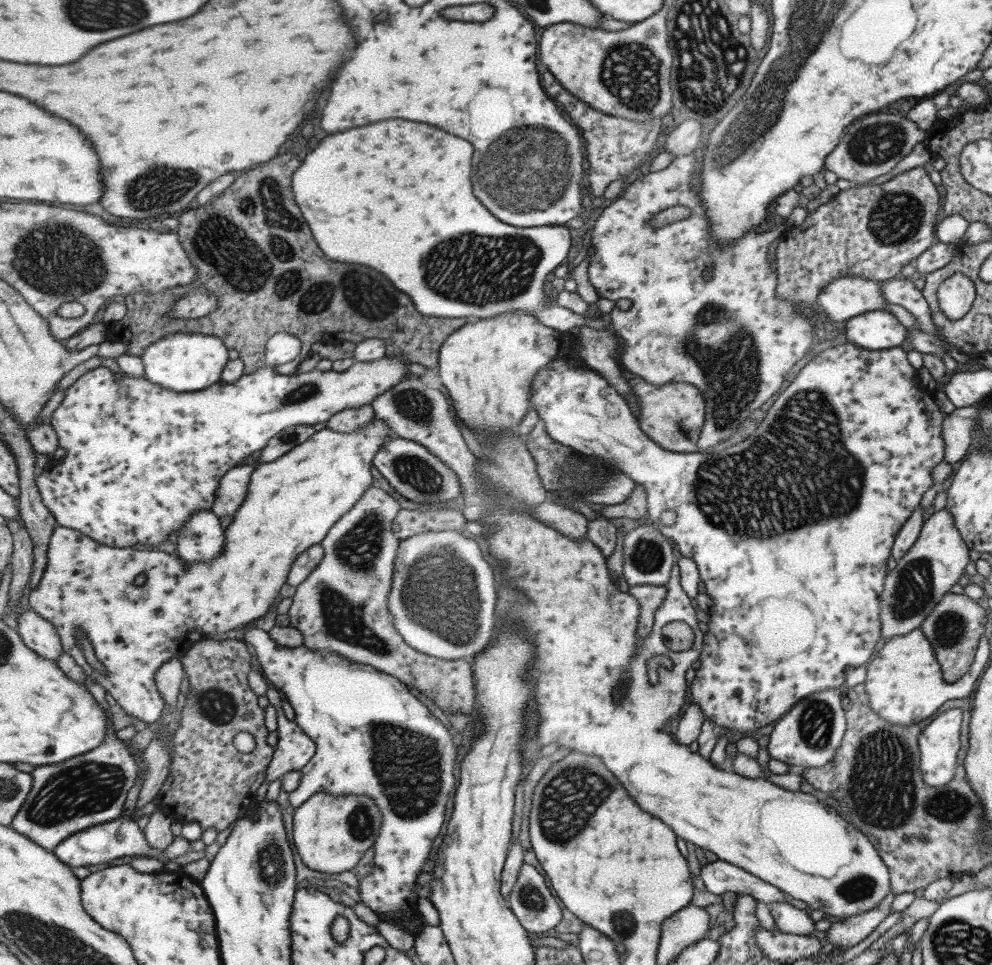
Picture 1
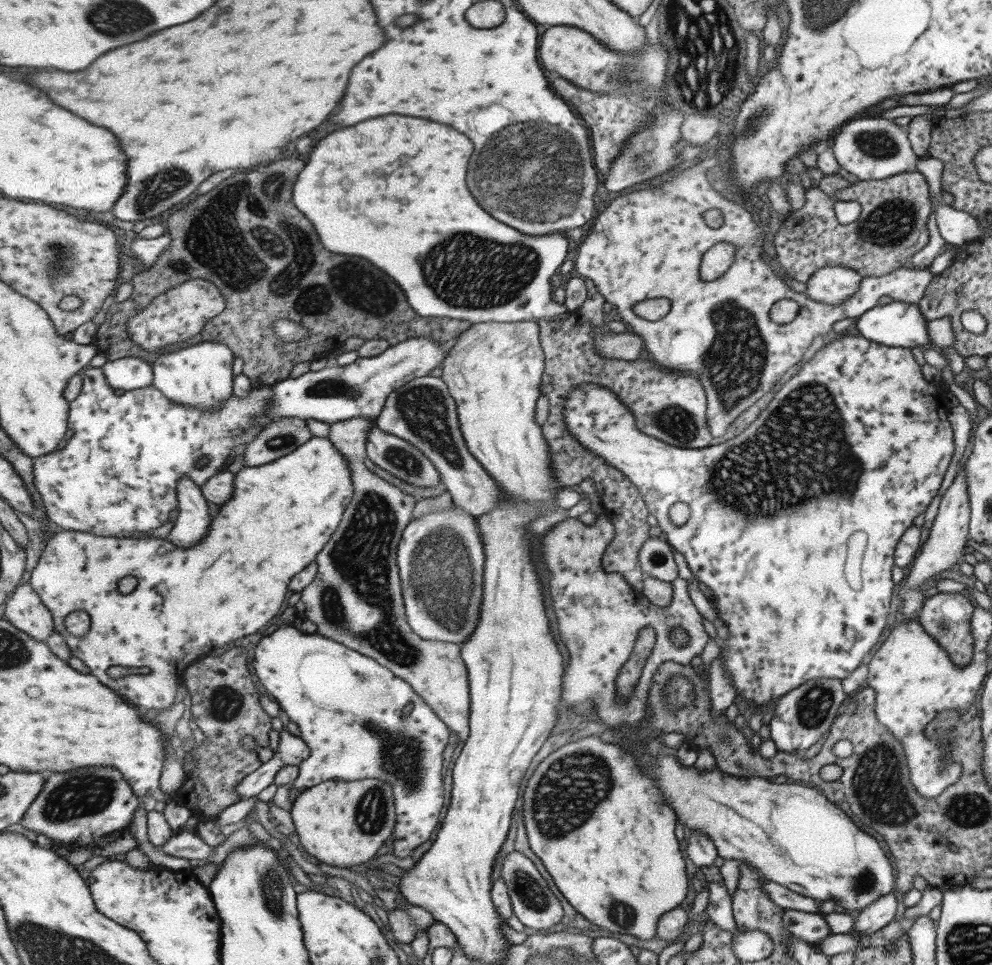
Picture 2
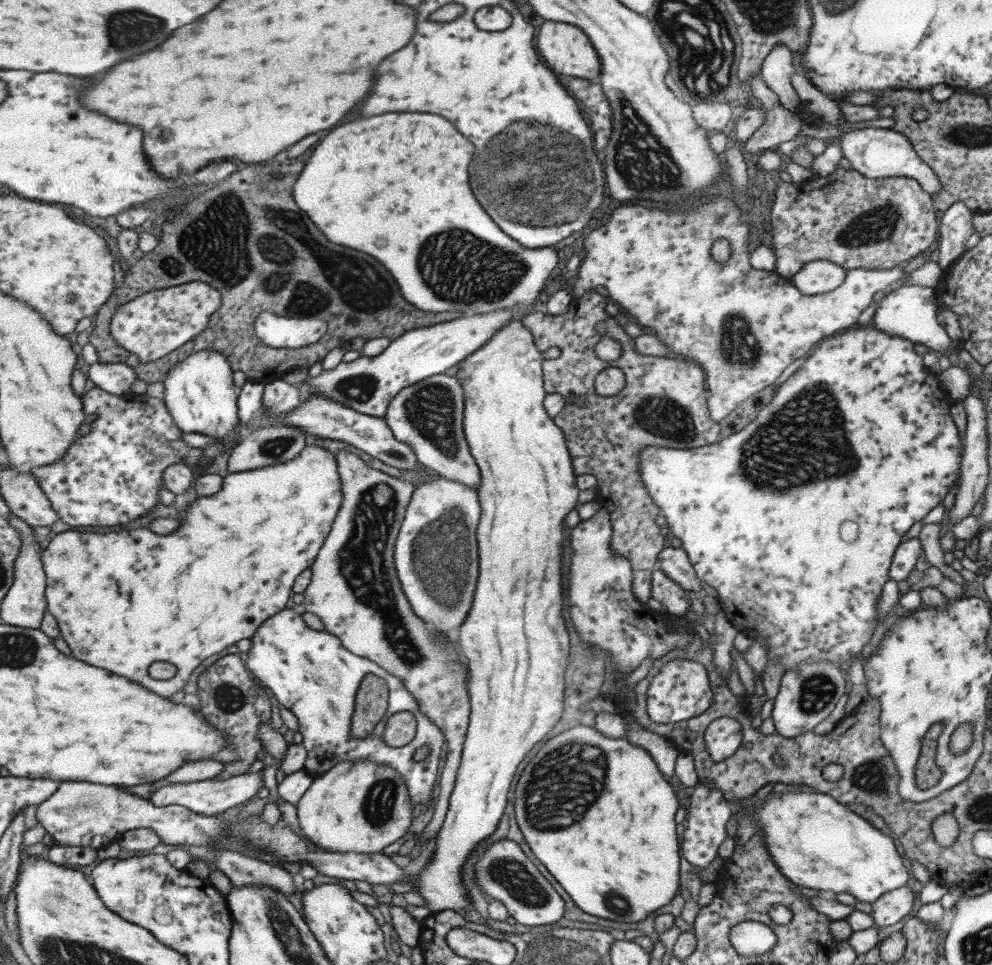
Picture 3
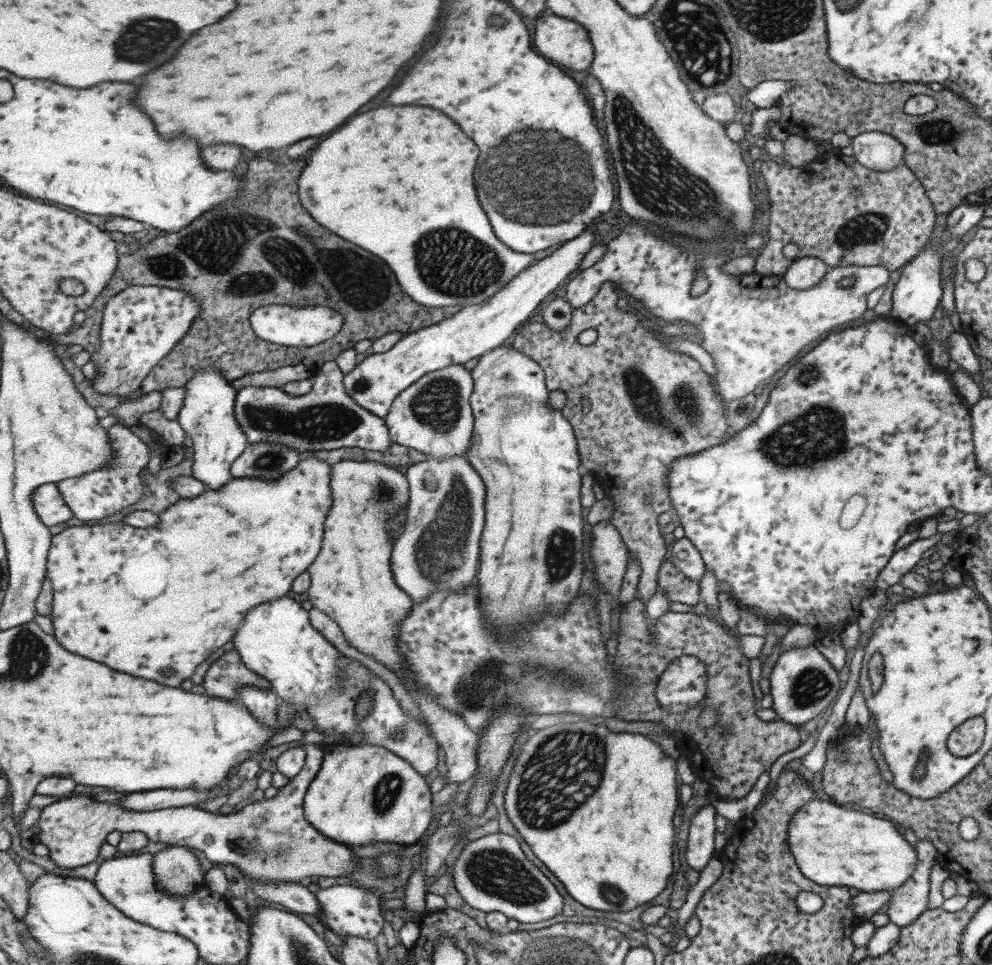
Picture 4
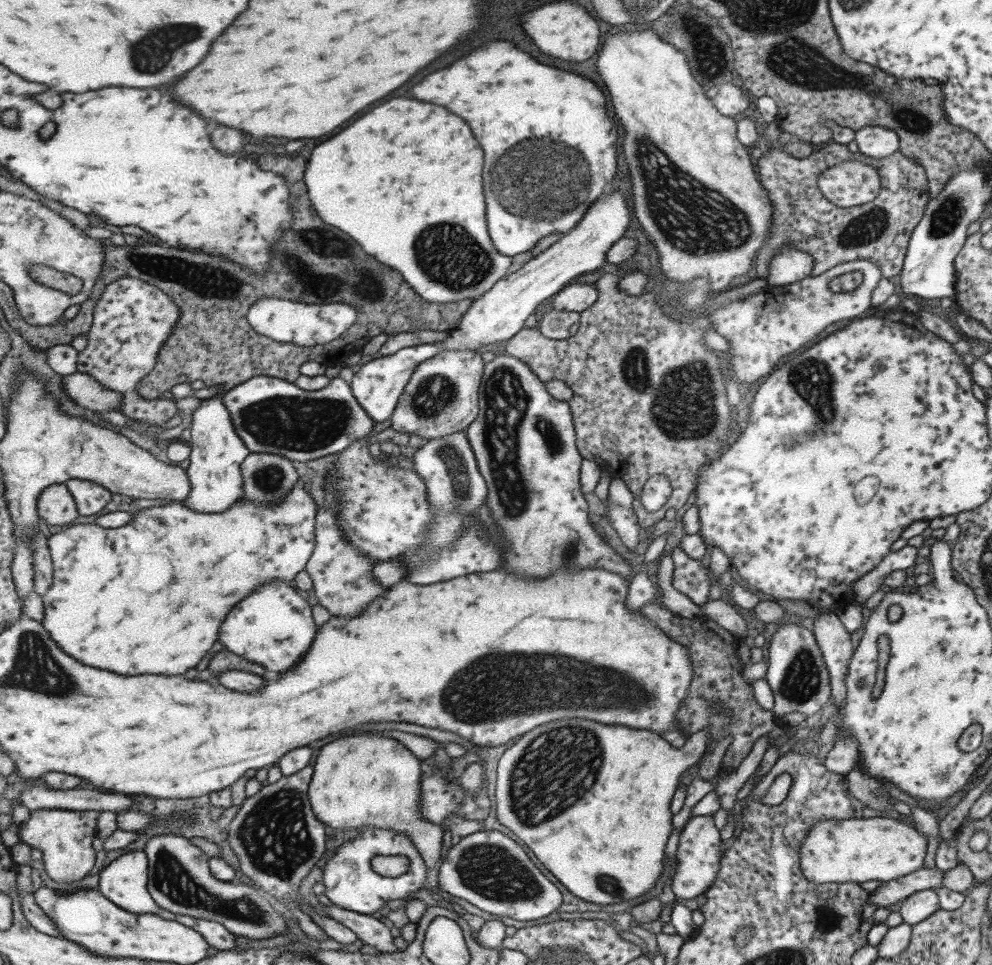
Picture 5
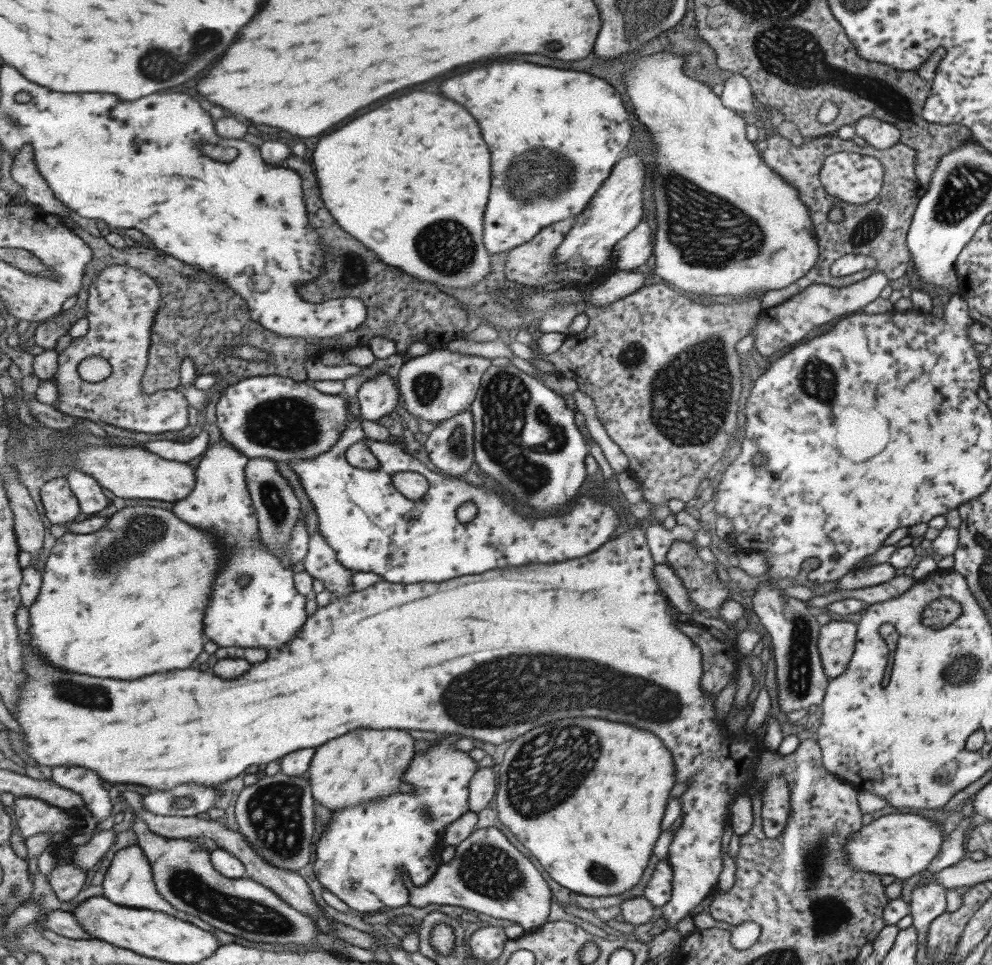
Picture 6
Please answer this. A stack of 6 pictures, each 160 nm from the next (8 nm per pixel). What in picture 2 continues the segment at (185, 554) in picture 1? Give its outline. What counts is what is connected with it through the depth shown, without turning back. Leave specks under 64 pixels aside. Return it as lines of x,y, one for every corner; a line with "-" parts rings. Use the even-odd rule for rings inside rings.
184,476
178,484
179,512
168,539
181,548
197,546
209,532
211,512
202,487

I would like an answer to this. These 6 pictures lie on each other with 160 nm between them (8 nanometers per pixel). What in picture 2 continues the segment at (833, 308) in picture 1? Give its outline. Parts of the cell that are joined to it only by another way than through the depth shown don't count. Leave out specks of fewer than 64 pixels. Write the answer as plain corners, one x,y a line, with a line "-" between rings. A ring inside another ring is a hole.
824,266
807,279
805,296
823,304
841,304
855,294
861,279
857,271
849,268

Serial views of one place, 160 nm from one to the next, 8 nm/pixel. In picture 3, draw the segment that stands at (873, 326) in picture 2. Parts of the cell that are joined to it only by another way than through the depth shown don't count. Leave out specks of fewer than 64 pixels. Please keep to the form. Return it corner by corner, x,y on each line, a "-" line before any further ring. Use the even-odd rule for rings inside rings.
902,284
877,302
869,324
878,328
883,334
900,336
912,344
918,342
929,350
944,352
950,345
950,339
947,337
944,327
935,321
935,311
939,309
936,292
936,286
927,288
914,284

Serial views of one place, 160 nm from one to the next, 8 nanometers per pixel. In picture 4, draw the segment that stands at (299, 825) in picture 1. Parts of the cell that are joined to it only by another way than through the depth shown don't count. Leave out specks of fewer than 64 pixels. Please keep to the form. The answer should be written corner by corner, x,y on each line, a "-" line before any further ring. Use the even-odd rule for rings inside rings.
341,744
324,753
321,770
304,800
306,819
325,836
344,845
393,842
407,846
425,841
433,820
429,779
410,761
375,744

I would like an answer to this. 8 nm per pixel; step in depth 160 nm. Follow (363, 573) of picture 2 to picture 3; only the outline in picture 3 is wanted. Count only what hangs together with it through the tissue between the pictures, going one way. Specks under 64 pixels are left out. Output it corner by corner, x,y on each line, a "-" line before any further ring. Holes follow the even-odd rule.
342,445
336,456
343,483
343,510
339,512
339,520
335,520
335,528
327,537
323,552
319,552
318,558
312,564
313,578
303,593
303,603
307,611
321,618
327,631
342,640
347,650
354,652
357,656
374,660
391,674
402,678
406,687
414,694
422,711
430,716
439,728
442,728
443,734
447,737
448,753
440,781
441,793
434,815
429,822
431,836
436,836
449,810
450,796
458,780
462,754
466,747
466,736
470,728
472,702
467,684
467,663
462,659
462,654
457,651
459,643
456,635
447,640
442,639
436,635
430,625
419,618
409,604
410,600
405,596
401,588
402,582
395,570
396,544
417,486
412,482
391,476
390,473
374,469
359,456
359,452
355,449
349,450

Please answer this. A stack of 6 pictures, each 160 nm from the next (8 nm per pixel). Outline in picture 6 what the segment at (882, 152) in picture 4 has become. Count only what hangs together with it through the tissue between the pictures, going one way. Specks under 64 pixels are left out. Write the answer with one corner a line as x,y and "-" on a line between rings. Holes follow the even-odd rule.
864,116
852,124
854,134
861,136
866,144
883,150
891,148
899,140
899,129
888,122

